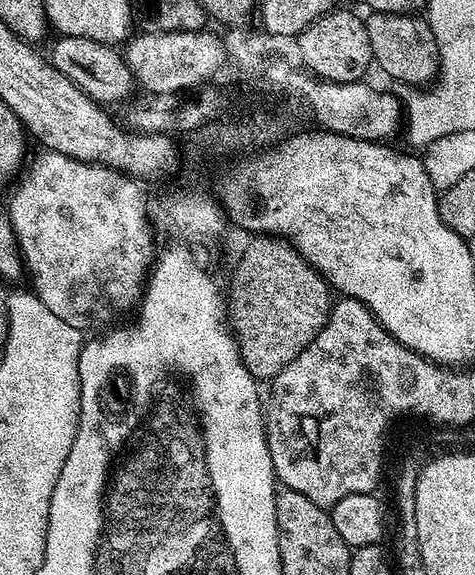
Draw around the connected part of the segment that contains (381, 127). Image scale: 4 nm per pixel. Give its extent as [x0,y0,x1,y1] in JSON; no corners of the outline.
[314,80,402,142]

